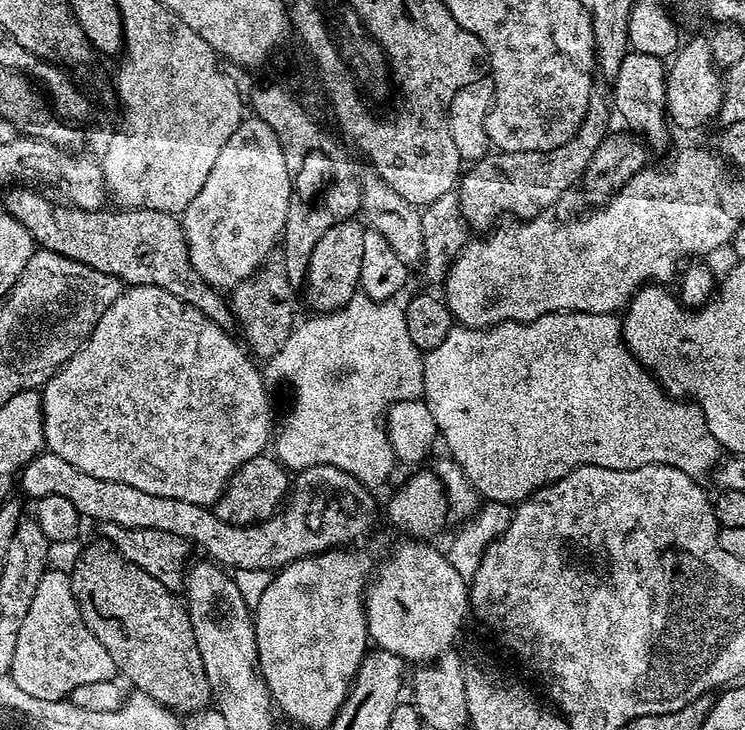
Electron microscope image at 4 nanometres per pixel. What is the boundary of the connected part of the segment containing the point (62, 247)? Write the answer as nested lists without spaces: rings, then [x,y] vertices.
[[[13,186],[3,193],[3,211],[14,217],[32,235],[35,243],[45,252],[62,254],[74,262],[82,262],[94,270],[98,270],[107,276],[113,276],[115,280],[128,286],[141,284],[142,286],[154,286],[174,294],[182,302],[194,306],[206,318],[221,326],[231,325],[234,320],[229,301],[224,300],[219,291],[204,281],[194,270],[188,253],[188,243],[184,240],[184,225],[173,213],[163,210],[148,208],[145,212],[140,210],[101,210],[99,212],[83,212],[80,208],[73,208],[64,202],[55,199],[47,200],[43,191],[32,186]]]

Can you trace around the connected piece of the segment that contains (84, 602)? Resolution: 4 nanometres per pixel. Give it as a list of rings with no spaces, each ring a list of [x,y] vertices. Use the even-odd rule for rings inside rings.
[[[99,542],[100,544],[92,544],[80,556],[80,561],[77,562],[73,568],[70,568],[70,575],[72,577],[72,589],[74,596],[80,607],[86,626],[94,634],[94,638],[98,638],[98,642],[102,642],[102,646],[106,646],[106,650],[110,654],[110,658],[114,658],[116,663],[116,671],[129,685],[137,692],[144,692],[154,702],[158,702],[162,707],[169,708],[177,714],[196,714],[201,710],[209,707],[212,700],[212,687],[206,678],[206,670],[202,666],[202,654],[198,654],[198,646],[194,638],[194,626],[190,622],[190,614],[186,607],[185,601],[181,599],[177,593],[172,592],[166,586],[162,586],[162,582],[158,582],[158,578],[150,578],[150,574],[146,574],[146,570],[142,570],[138,566],[134,566],[134,562],[130,562],[126,558],[122,558],[122,554],[118,554],[118,550],[113,548],[107,542]]]

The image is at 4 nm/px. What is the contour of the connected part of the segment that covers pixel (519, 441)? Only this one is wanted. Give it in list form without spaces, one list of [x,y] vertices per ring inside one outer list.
[[[548,312],[542,318],[531,320],[525,324],[519,324],[517,320],[508,320],[504,324],[493,324],[491,328],[469,328],[467,326],[454,326],[450,330],[450,334],[446,336],[445,341],[441,345],[436,346],[434,350],[423,353],[424,357],[424,392],[422,399],[428,404],[429,410],[434,416],[434,422],[437,423],[437,430],[439,432],[439,439],[444,440],[444,444],[448,447],[447,455],[456,462],[465,474],[466,479],[471,484],[472,490],[476,492],[477,496],[483,498],[485,501],[493,504],[507,504],[515,506],[528,496],[533,496],[540,488],[545,488],[547,484],[552,484],[555,480],[566,478],[566,474],[570,474],[576,468],[582,466],[598,466],[599,468],[609,468],[610,470],[634,470],[638,466],[646,466],[647,464],[665,464],[666,466],[674,466],[678,470],[682,470],[687,476],[693,478],[711,477],[714,469],[721,463],[722,449],[718,438],[714,438],[714,434],[710,434],[710,426],[706,426],[706,418],[701,414],[700,409],[696,407],[695,403],[687,402],[688,404],[680,404],[679,399],[673,398],[664,391],[659,379],[649,369],[645,368],[635,356],[628,350],[627,344],[624,342],[624,330],[622,327],[622,320],[619,315],[611,312],[603,312],[602,314],[594,314],[593,312]]]

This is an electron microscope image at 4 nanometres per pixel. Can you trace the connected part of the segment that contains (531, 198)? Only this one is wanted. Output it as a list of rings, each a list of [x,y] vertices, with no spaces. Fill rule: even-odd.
[[[596,82],[592,85],[590,102],[586,108],[586,118],[582,118],[582,126],[578,126],[574,138],[562,142],[560,148],[555,148],[552,152],[497,151],[485,156],[483,160],[475,161],[469,167],[472,169],[469,172],[467,169],[458,181],[460,209],[468,228],[476,234],[487,233],[501,219],[499,216],[510,211],[515,204],[524,204],[523,215],[528,218],[555,209],[555,204],[575,184],[577,187],[583,181],[584,171],[586,166],[590,166],[594,150],[602,146],[609,134],[608,123],[611,122],[612,116],[614,120],[614,104],[610,99],[609,89],[603,83]]]

